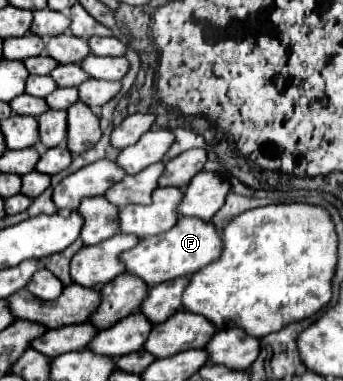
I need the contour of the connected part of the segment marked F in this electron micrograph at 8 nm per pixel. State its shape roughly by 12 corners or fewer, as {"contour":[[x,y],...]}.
{"contour":[[179,218],[119,256],[155,286],[219,258],[211,222]]}

